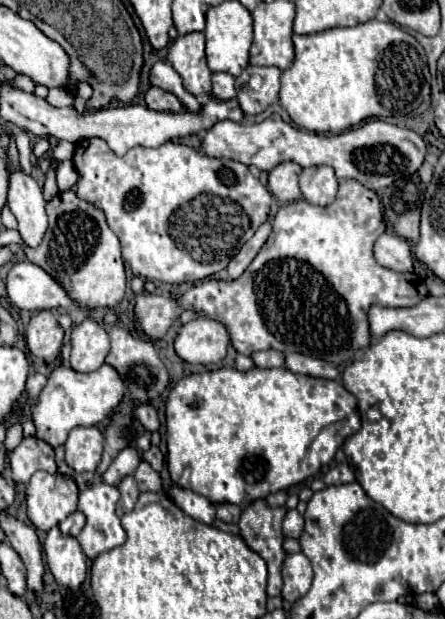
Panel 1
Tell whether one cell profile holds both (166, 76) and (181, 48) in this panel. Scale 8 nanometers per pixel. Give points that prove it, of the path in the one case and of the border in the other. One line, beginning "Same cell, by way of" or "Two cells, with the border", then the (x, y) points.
Two cells, with the border (165, 58), (182, 76), (184, 89), (201, 99)

